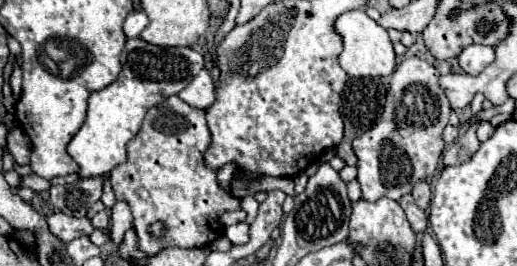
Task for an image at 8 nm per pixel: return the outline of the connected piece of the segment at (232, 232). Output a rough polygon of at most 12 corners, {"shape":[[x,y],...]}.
{"shape":[[248,223],[226,227],[232,245],[244,245],[250,239]]}

